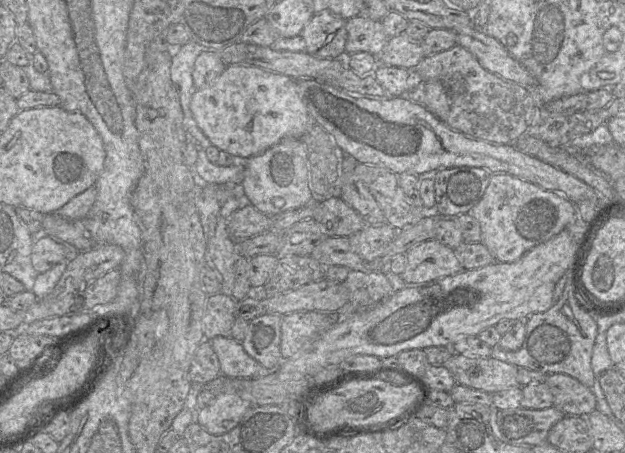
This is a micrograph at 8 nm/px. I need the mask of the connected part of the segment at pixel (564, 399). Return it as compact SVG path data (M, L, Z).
M549 374L544 382L553 397L553 407L566 416L586 417L596 409L592 390L566 374Z

